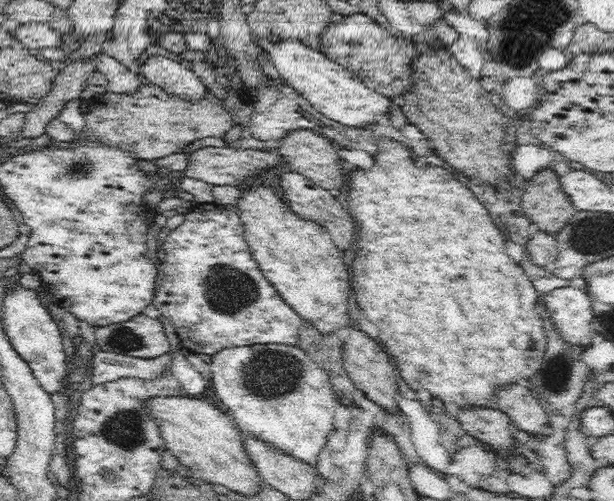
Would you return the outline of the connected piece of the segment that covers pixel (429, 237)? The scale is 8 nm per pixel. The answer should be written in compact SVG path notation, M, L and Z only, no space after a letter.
M382 137L380 141L378 141L378 155L374 155L373 165L368 170L356 169L350 171L347 175L348 182L350 183L349 191L348 191L348 211L352 213L352 217L356 219L356 223L360 225L360 241L358 241L358 245L360 245L360 249L358 249L358 255L356 255L356 261L354 261L354 277L352 277L352 287L354 287L354 291L356 291L356 299L358 299L358 303L360 303L360 309L363 313L363 316L370 320L372 323L376 324L379 329L379 339L383 342L384 345L388 348L388 351L395 357L395 361L399 366L400 375L403 380L408 384L410 389L414 391L418 391L418 389L426 389L430 395L433 395L434 398L437 398L439 402L444 403L453 403L457 407L496 407L496 395L497 392L500 391L502 387L510 385L510 383L518 384L520 379L525 379L528 381L538 369L540 369L540 365L542 365L543 357L546 351L546 334L544 334L544 326L542 325L542 318L540 317L540 312L537 310L537 306L539 305L538 294L535 288L533 287L532 280L525 274L523 268L520 264L516 264L512 262L512 259L508 257L508 253L506 253L506 239L502 237L502 233L496 229L496 225L492 223L492 219L490 219L490 215L488 215L488 211L482 207L482 203L470 193L470 189L466 189L462 183L458 183L446 169L442 169L442 167L426 167L424 171L418 171L418 167L414 165L414 161L410 159L410 151L412 151L409 147L394 141L393 139L388 139L387 137Z

